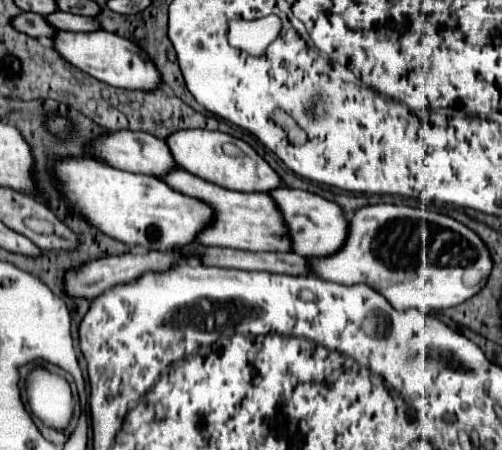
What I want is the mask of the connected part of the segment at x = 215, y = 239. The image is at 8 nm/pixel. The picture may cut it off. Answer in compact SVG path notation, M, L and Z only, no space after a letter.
M173 170L169 172L169 176L163 176L161 180L187 196L195 196L203 202L209 202L215 208L217 220L213 220L211 228L203 230L197 236L199 244L235 248L235 250L245 250L245 252L291 252L289 230L281 216L281 210L277 208L277 202L269 194L229 190L213 182L207 182L199 176L193 176L185 170Z

